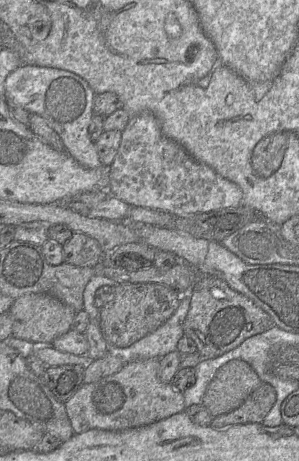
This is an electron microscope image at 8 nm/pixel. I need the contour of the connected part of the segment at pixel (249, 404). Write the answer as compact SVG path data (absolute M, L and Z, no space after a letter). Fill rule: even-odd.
M263 383L246 400L233 411L213 417L210 427L226 429L236 424L262 423L276 402L273 386Z

